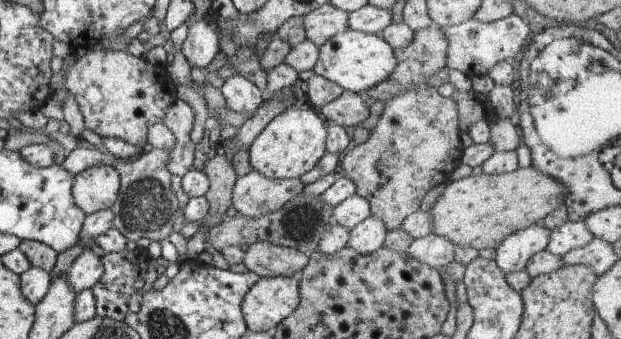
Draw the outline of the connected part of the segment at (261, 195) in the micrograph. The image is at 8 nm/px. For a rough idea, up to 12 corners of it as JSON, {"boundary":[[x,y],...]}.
{"boundary":[[237,178],[232,203],[243,217],[277,212],[303,190],[300,178]]}

